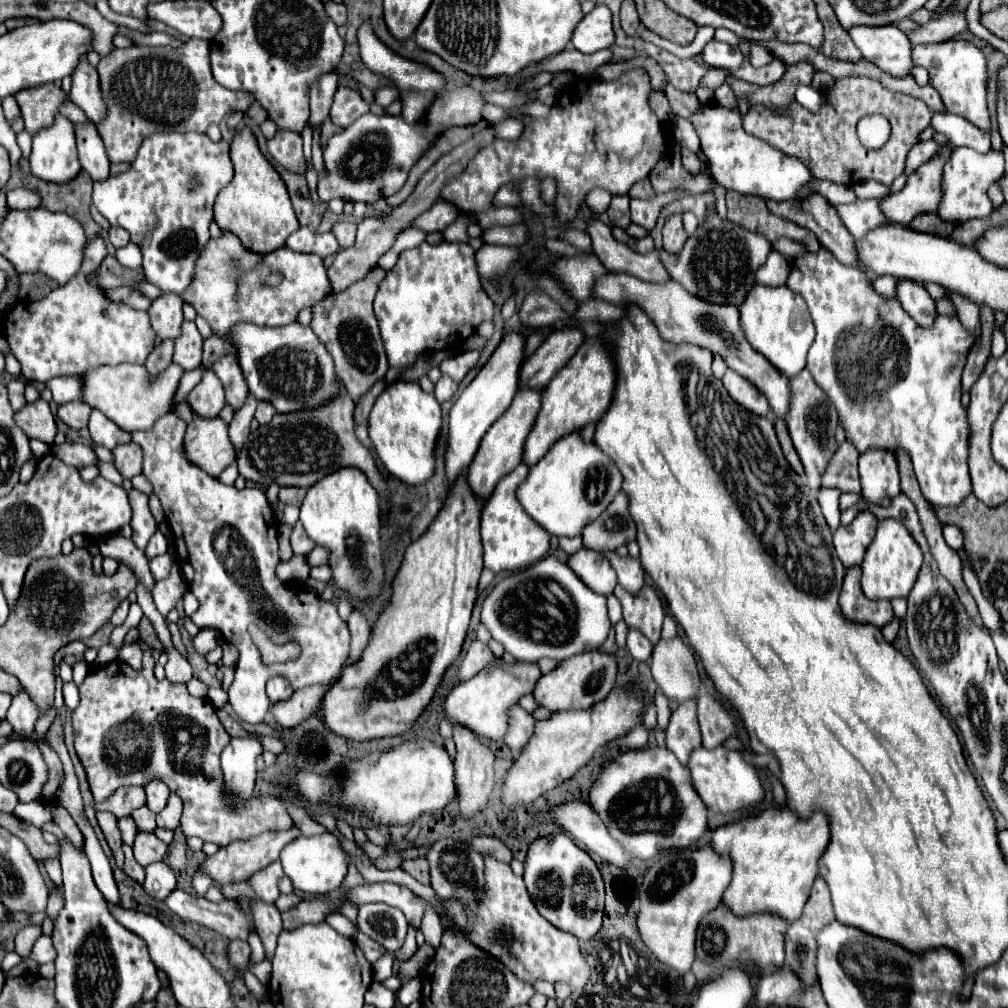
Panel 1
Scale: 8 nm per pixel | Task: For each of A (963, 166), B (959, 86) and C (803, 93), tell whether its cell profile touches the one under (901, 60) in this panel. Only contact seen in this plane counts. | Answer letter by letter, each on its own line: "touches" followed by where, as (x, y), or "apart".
A: apart
B: touches (911, 56)
C: apart

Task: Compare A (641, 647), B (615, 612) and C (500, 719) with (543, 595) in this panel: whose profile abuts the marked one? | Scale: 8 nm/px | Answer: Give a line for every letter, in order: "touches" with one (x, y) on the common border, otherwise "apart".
A: apart
B: touches (607, 613)
C: touches (526, 662)

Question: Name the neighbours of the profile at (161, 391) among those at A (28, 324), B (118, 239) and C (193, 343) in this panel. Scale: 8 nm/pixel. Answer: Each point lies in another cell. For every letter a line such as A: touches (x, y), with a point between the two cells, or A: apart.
A: touches (112, 365)
B: apart
C: touches (179, 364)

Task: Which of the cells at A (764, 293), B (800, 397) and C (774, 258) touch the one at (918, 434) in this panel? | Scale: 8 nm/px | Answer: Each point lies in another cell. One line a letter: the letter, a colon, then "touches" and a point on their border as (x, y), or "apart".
A: touches (811, 318)
B: touches (825, 394)
C: touches (788, 272)

